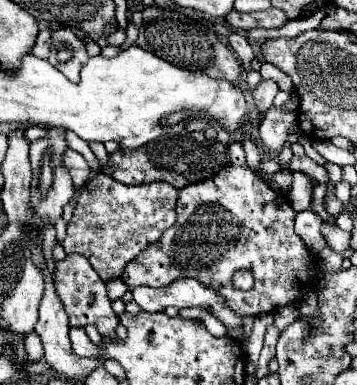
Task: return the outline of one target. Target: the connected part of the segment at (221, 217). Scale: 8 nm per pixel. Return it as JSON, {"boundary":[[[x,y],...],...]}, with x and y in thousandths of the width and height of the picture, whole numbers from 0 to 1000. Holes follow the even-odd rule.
{"boundary":[[[650,371],[639,397],[644,397],[639,403],[644,418],[622,444],[571,465],[566,475],[532,475],[527,486],[504,491],[493,579],[471,600],[459,600],[437,631],[415,636],[403,652],[392,652],[392,662],[381,662],[381,673],[370,673],[347,694],[336,725],[359,740],[359,751],[375,751],[392,740],[465,745],[487,725],[532,719],[560,730],[577,745],[594,745],[611,766],[622,766],[639,782],[644,803],[695,823],[768,808],[818,782],[840,787],[868,756],[885,751],[885,725],[868,719],[863,647],[852,626],[824,605],[829,548],[812,538],[807,517],[784,496],[773,506],[773,496],[689,429],[689,403],[672,371]],[[667,699],[711,704],[711,714],[723,719],[711,751],[678,761],[650,745],[650,714]]]}

